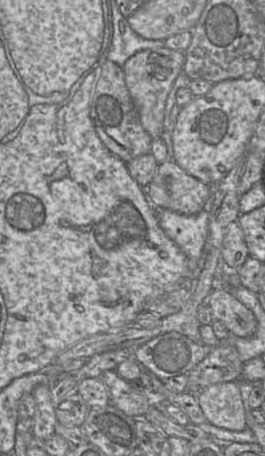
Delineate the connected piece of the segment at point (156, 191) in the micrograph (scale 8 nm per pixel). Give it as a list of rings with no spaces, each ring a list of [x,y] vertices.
[[[173,160],[158,165],[155,177],[147,187],[143,187],[149,202],[154,207],[165,208],[183,215],[201,212],[211,195],[211,187],[184,171]]]

